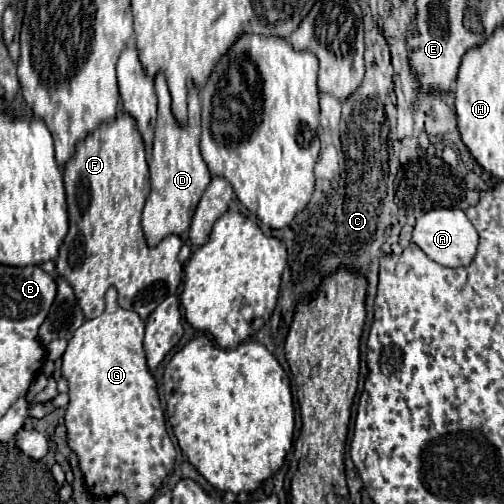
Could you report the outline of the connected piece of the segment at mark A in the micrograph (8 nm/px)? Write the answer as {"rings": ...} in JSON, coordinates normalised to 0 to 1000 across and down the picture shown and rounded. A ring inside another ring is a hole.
{"rings":[[[857,415],[825,438],[817,478],[857,518],[865,518],[881,530],[913,530],[913,526],[929,526],[940,514],[944,490],[948,490],[948,458],[929,438],[929,431],[917,415]]]}

